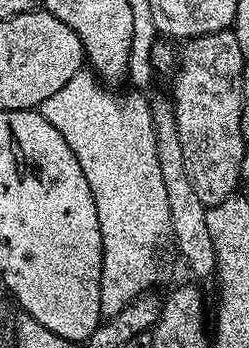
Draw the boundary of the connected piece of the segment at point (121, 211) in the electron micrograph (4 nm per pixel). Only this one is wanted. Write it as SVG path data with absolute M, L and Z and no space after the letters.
M82 69L59 89L52 97L47 97L40 105L41 116L63 136L63 141L71 145L87 185L91 185L91 197L95 197L95 213L99 213L99 233L103 241L103 261L101 262L101 288L99 301L101 314L108 317L119 313L131 301L146 294L153 283L157 271L157 242L161 234L169 231L169 206L167 188L163 185L163 173L159 169L159 153L155 141L153 118L149 99L144 94L116 95L116 90L102 83L92 70Z

